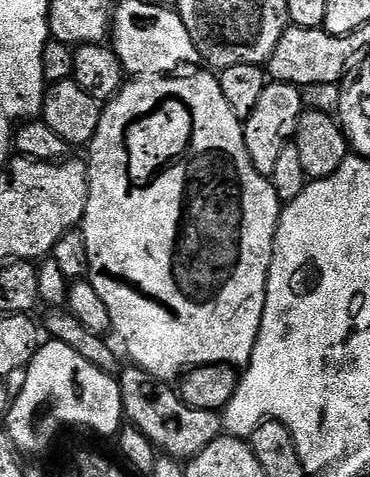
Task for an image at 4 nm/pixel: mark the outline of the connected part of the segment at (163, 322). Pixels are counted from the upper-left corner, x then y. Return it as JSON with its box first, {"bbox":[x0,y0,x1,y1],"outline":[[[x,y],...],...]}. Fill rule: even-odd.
{"bbox":[82,71,282,382],"outline":[[[211,71],[208,72],[196,72],[193,76],[169,74],[129,79],[103,105],[98,130],[86,148],[88,201],[82,221],[88,259],[86,279],[92,283],[94,290],[98,290],[106,310],[110,310],[112,332],[124,339],[124,348],[132,355],[131,363],[165,382],[175,381],[189,369],[205,364],[248,365],[266,306],[268,271],[282,207],[282,201],[278,198],[271,179],[260,176],[258,170],[254,170],[254,162],[250,162],[250,154],[246,154],[244,125],[236,117],[234,110],[230,110],[230,102],[226,102],[226,97],[222,94],[219,79]]]}

